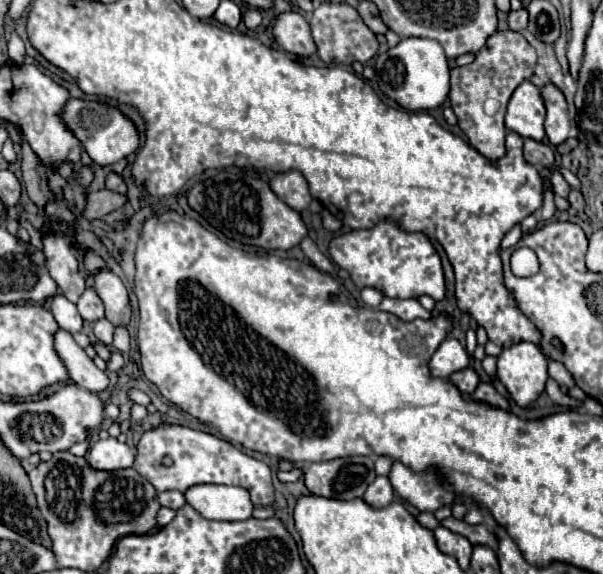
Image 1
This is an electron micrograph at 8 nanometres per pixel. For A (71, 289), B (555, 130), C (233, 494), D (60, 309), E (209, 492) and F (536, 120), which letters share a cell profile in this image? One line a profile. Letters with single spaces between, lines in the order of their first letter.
A
B
C E
D
F

